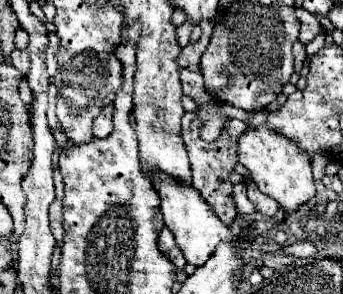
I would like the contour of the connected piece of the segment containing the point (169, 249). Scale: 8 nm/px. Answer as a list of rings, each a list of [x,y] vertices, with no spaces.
[[[168,227],[162,229],[162,233],[160,233],[160,237],[158,237],[158,245],[160,245],[160,251],[162,251],[164,255],[168,255],[168,257],[178,265],[178,269],[184,269],[186,259],[184,259],[184,255],[182,255],[180,247],[176,245],[174,233],[172,233]]]

